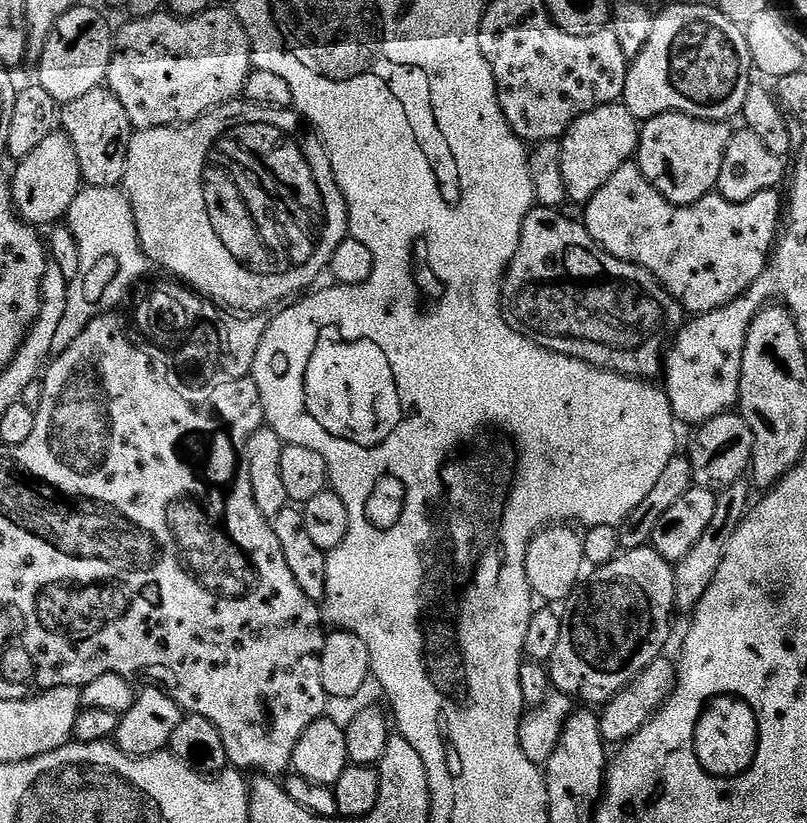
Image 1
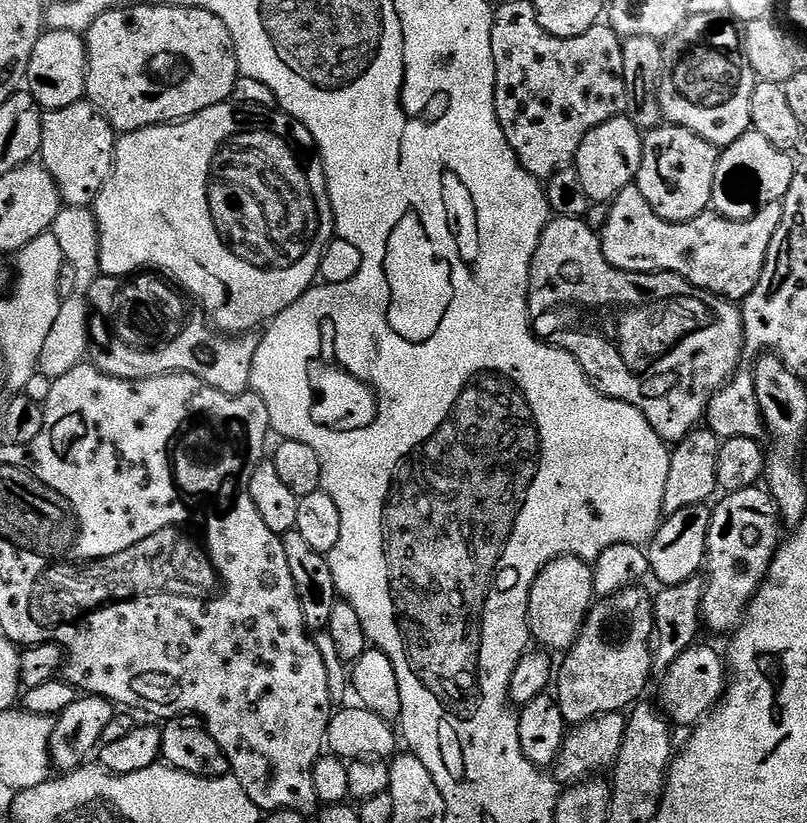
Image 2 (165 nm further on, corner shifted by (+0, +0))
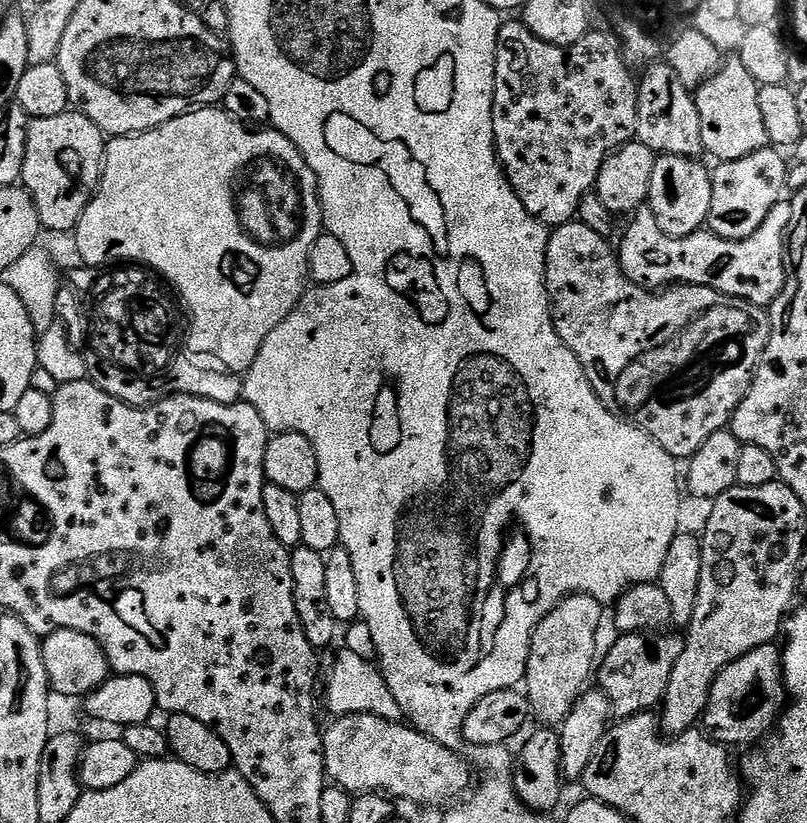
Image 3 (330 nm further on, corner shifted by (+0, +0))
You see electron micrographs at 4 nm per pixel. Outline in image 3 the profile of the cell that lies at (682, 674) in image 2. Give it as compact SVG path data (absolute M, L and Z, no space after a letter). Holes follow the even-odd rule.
M775 643L763 644L754 650L750 650L750 654L742 654L742 658L738 658L734 662L730 662L730 666L726 666L718 674L718 678L714 682L714 686L710 690L710 698L708 705L702 717L702 728L707 735L711 736L718 744L725 746L733 746L732 744L748 744L744 746L752 746L757 742L763 741L775 729L785 707L786 707L786 689L784 687L784 657L781 649Z

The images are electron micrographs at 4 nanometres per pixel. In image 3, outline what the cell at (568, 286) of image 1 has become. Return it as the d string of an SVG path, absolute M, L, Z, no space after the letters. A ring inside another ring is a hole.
M579 222L561 224L551 229L546 250L546 286L548 287L548 302L552 306L552 324L558 330L564 345L578 358L594 394L600 401L616 413L617 416L633 423L641 428L645 434L666 454L676 457L677 461L687 461L696 453L698 446L710 438L710 434L723 432L729 427L734 410L746 398L748 387L752 385L752 376L756 372L758 362L766 350L766 342L772 333L772 321L769 313L761 305L747 304L733 296L722 294L718 290L710 290L706 286L694 286L693 284L673 284L663 290L649 290L640 288L634 282L630 282L620 269L617 253L608 245L609 241L600 236L590 226Z

